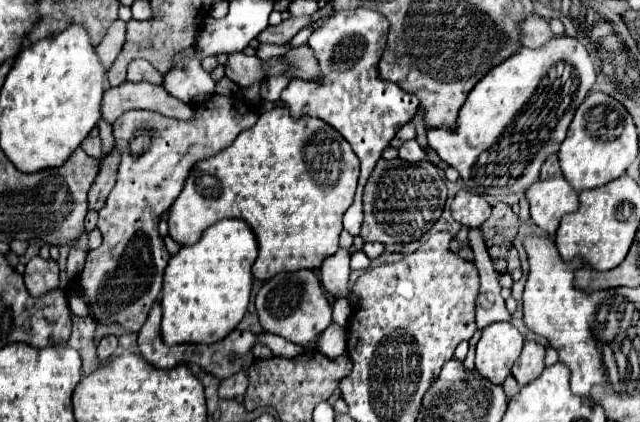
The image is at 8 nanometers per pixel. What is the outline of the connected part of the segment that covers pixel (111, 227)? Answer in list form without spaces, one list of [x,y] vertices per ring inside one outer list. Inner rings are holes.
[[[214,95],[200,103],[198,107],[194,105],[194,119],[190,121],[180,121],[172,117],[164,117],[154,111],[128,111],[120,119],[116,119],[114,127],[114,137],[116,137],[116,147],[122,153],[120,169],[118,169],[118,181],[114,189],[110,191],[104,207],[100,209],[98,215],[98,229],[104,235],[104,241],[98,249],[88,251],[86,257],[86,267],[80,273],[80,287],[84,291],[84,297],[90,305],[90,313],[98,319],[98,323],[120,323],[126,331],[138,333],[140,327],[144,325],[148,311],[156,299],[160,299],[162,291],[162,275],[168,265],[168,251],[164,247],[164,241],[158,233],[158,221],[160,215],[172,205],[172,201],[178,197],[182,191],[182,185],[188,177],[188,171],[198,159],[206,159],[208,155],[214,155],[232,143],[240,131],[249,129],[258,120],[258,115],[250,111],[248,107],[230,107],[228,97],[224,95]],[[136,131],[148,131],[150,133],[150,145],[144,149],[142,155],[134,157],[130,153],[130,141],[134,139]]]

